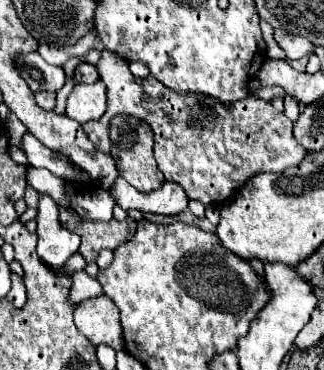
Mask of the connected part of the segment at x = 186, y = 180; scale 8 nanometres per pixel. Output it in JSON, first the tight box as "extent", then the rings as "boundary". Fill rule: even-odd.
{"extent":[83,50,307,206],"boundary":[[[103,50],[101,60],[97,62],[97,72],[99,78],[107,84],[107,112],[99,120],[89,120],[83,124],[83,130],[87,138],[95,144],[95,148],[105,154],[111,152],[109,130],[111,130],[111,120],[115,116],[127,114],[145,120],[155,134],[155,160],[165,180],[181,184],[191,200],[199,200],[205,206],[223,204],[235,194],[235,190],[239,190],[255,174],[283,172],[285,168],[299,166],[307,154],[305,148],[301,148],[301,144],[293,136],[293,122],[285,116],[279,116],[279,112],[273,108],[271,102],[261,100],[253,94],[247,96],[247,100],[239,100],[235,104],[225,104],[207,94],[191,94],[191,92],[177,94],[171,92],[169,88],[163,88],[163,84],[159,84],[159,80],[155,80],[153,76],[147,76],[143,80],[135,78],[129,72],[127,62],[107,50]]]}

